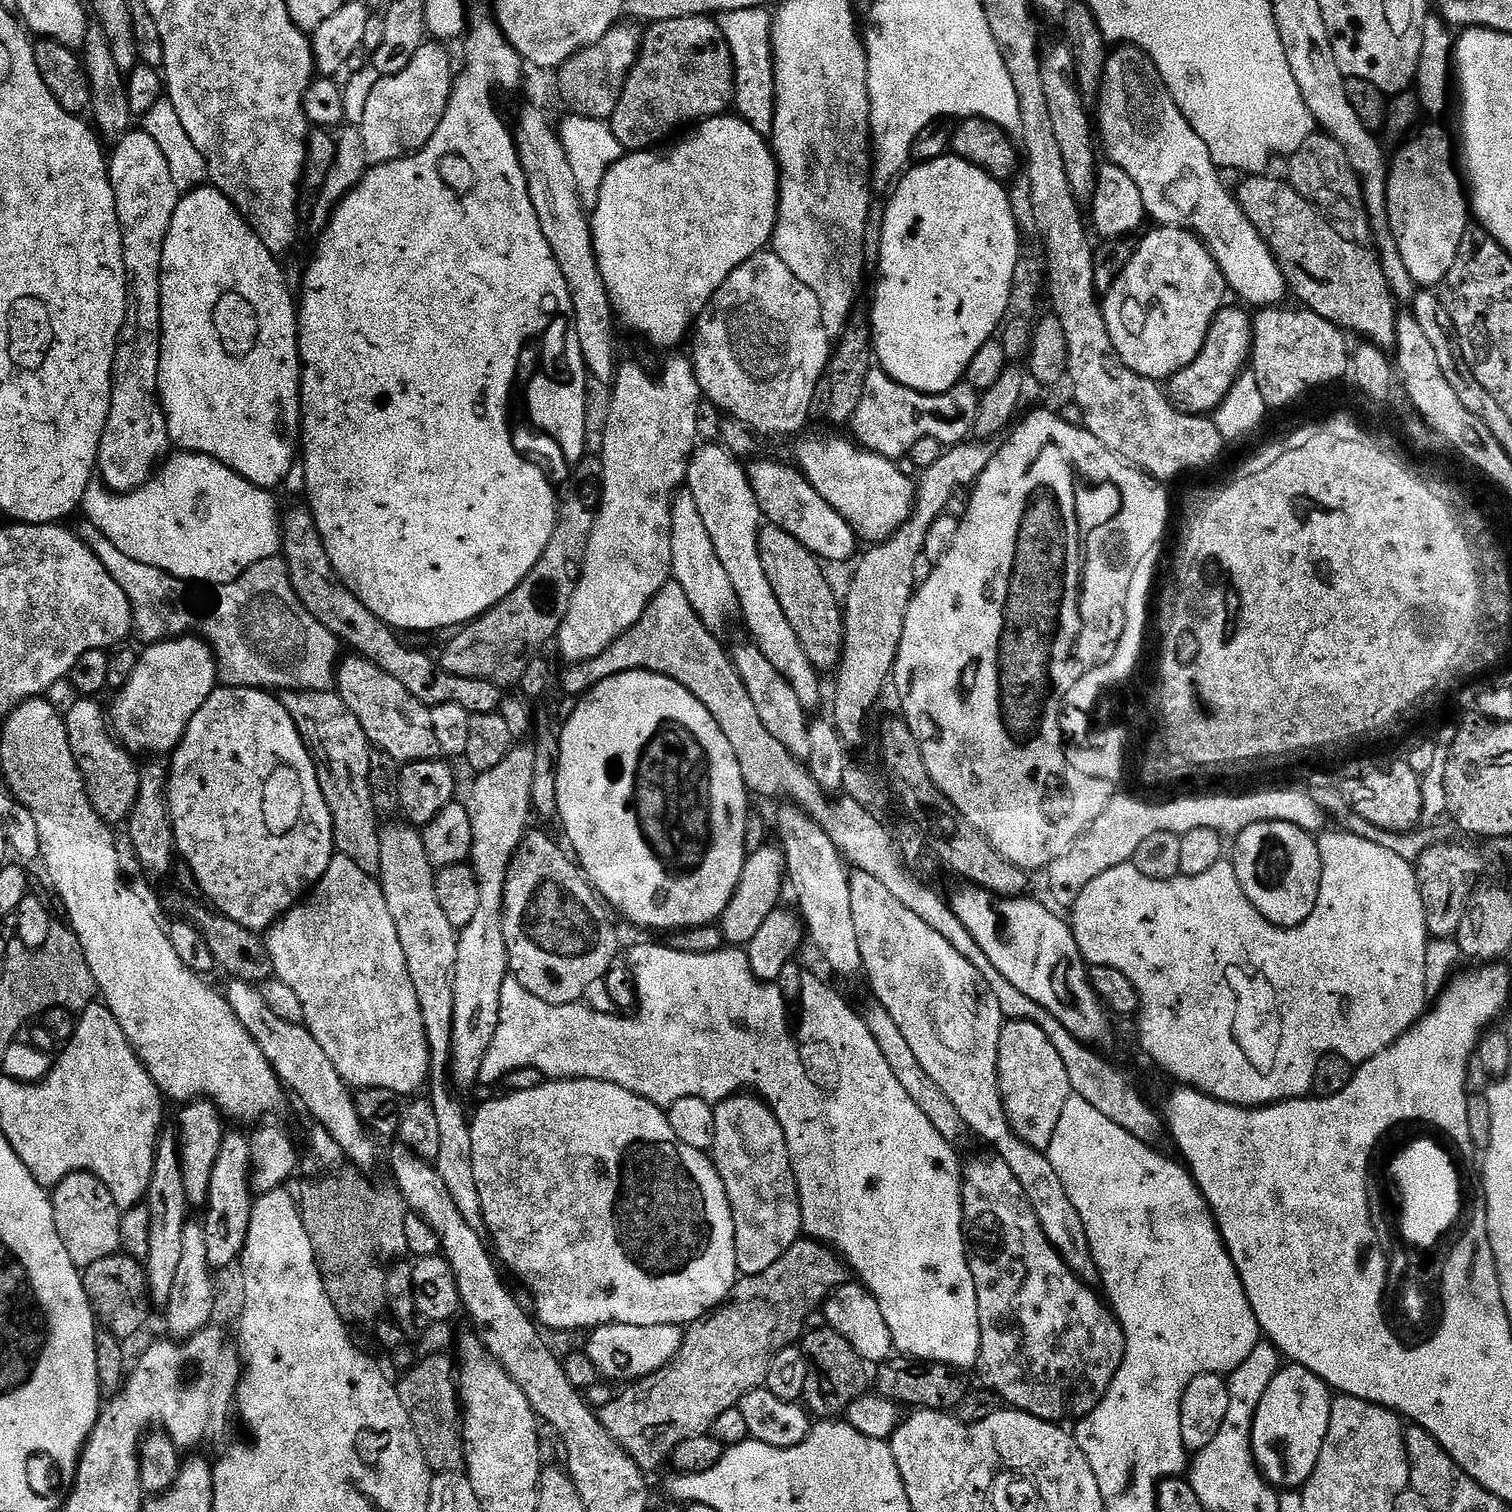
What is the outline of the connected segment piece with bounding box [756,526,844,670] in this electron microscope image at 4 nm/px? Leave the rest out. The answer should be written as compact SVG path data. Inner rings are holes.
M775 526L761 527L756 542L760 547L762 570L770 578L770 590L774 590L774 598L778 598L778 606L782 606L782 614L786 614L786 622L790 622L806 658L817 670L835 669L844 647L844 617L838 596L836 600L820 569L821 561L798 538Z

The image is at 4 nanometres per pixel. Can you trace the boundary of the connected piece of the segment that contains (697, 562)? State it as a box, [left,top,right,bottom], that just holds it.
[666,500,737,622]

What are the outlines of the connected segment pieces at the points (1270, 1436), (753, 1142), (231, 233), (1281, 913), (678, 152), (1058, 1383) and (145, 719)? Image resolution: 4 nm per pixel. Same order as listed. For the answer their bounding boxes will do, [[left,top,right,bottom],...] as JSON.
[[1250,1363,1332,1486],[710,1094,790,1256],[158,186,302,489],[1230,820,1320,926],[590,114,780,340],[962,1154,1124,1422],[110,634,217,749]]

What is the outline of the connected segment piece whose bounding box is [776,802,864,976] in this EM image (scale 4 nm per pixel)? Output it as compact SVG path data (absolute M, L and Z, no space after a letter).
M785 803L785 808L776 812L776 824L780 827L780 840L784 854L784 867L786 880L792 883L792 892L800 903L799 915L806 929L807 939L824 955L824 960L840 976L852 976L859 973L864 967L860 951L858 950L858 934L854 934L854 914L850 914L850 886L848 878L849 869L842 859L841 852L826 834L826 830L803 812L795 804Z

